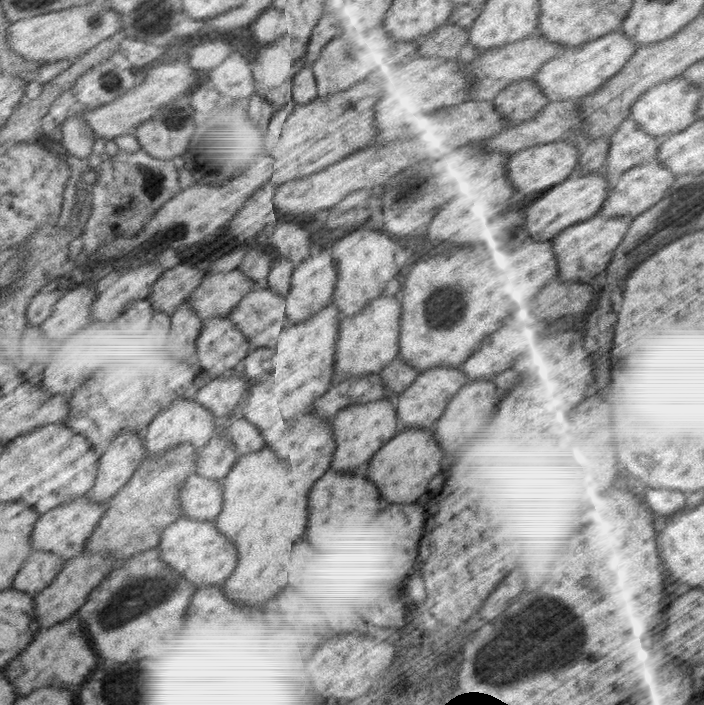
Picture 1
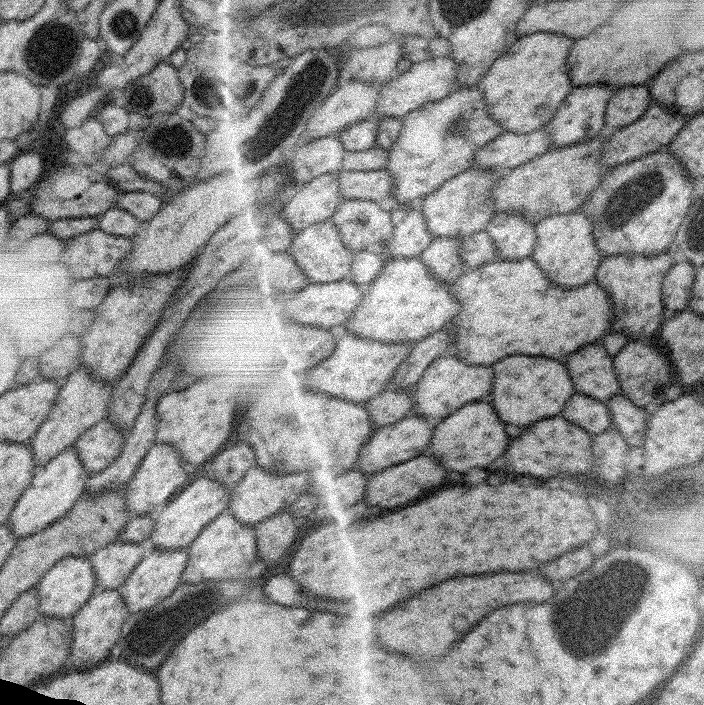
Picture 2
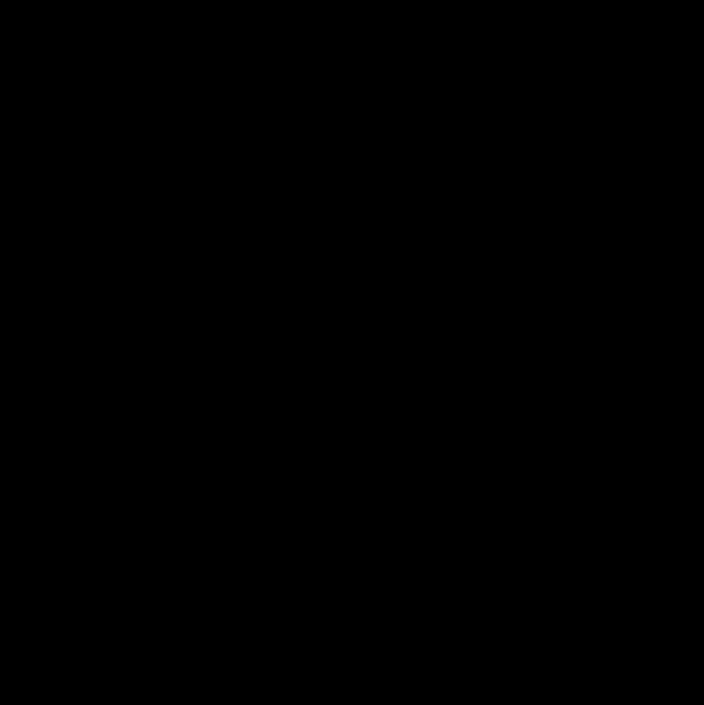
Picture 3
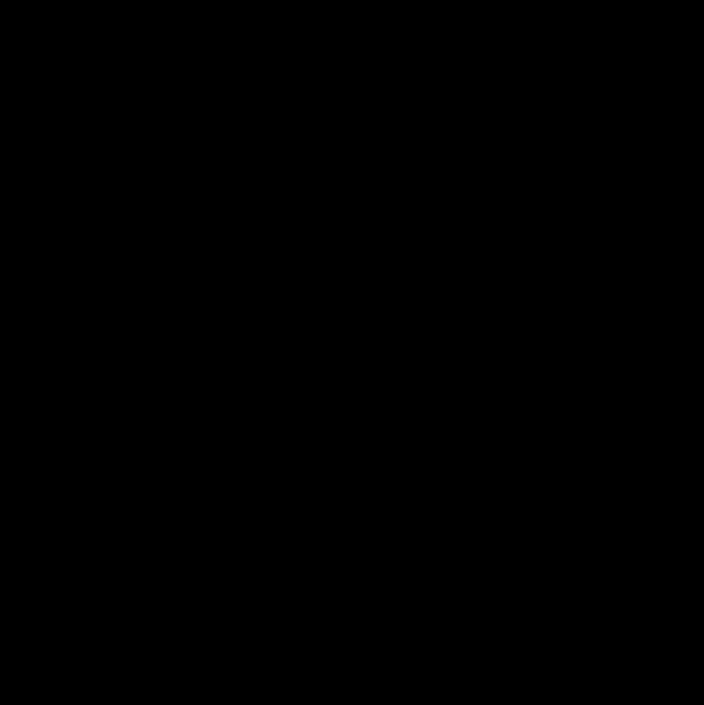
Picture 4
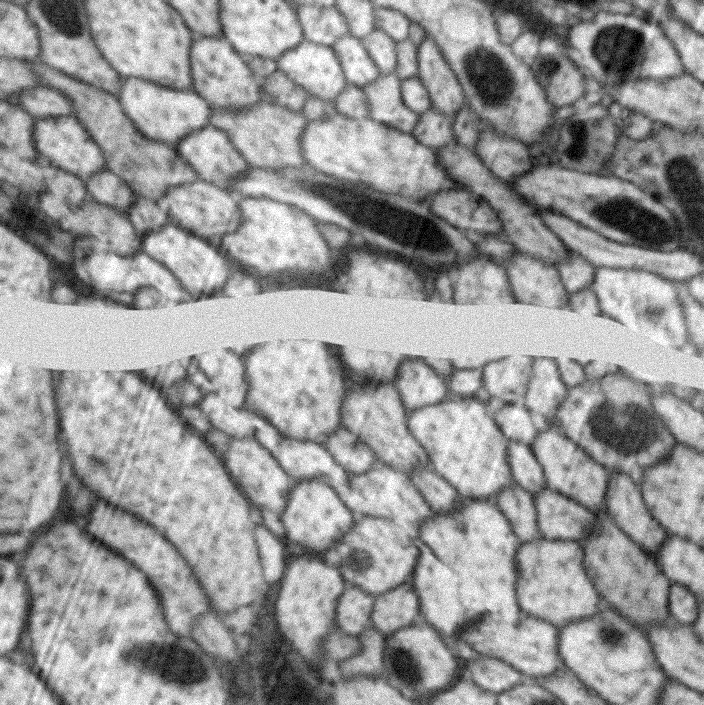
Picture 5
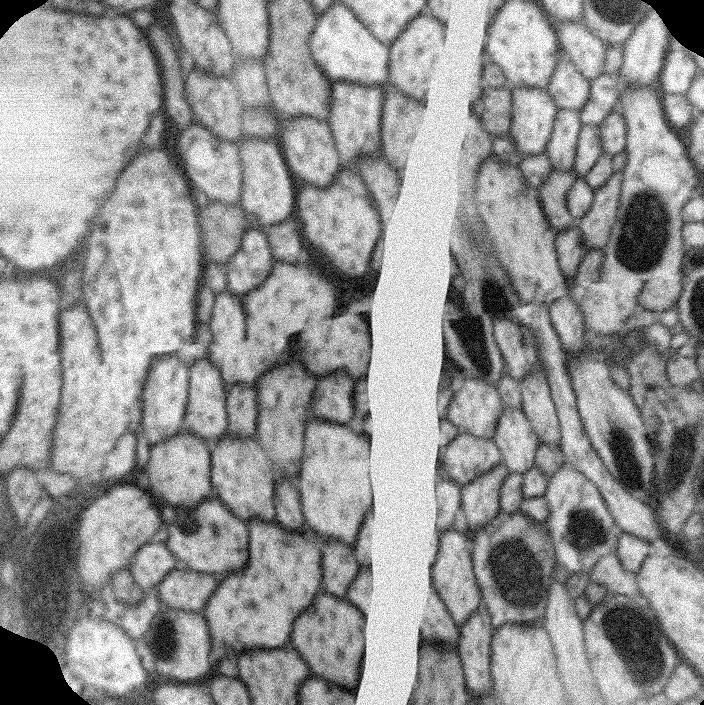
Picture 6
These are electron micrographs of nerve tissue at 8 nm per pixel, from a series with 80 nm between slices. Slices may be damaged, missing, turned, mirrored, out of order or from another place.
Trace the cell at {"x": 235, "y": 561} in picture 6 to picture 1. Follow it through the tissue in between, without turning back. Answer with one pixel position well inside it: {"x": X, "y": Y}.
{"x": 340, "y": 507}

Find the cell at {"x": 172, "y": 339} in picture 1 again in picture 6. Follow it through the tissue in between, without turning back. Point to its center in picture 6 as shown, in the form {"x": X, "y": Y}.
{"x": 480, "y": 500}

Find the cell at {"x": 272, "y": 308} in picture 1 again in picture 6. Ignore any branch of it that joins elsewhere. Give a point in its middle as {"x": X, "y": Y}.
{"x": 477, "y": 407}

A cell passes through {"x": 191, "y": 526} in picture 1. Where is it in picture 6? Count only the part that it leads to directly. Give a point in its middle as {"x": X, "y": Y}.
{"x": 331, "y": 637}

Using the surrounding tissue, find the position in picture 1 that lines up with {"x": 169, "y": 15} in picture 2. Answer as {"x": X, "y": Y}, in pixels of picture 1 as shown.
{"x": 88, "y": 122}

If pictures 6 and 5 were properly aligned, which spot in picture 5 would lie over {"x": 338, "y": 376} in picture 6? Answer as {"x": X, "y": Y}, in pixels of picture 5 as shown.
{"x": 409, "y": 377}

